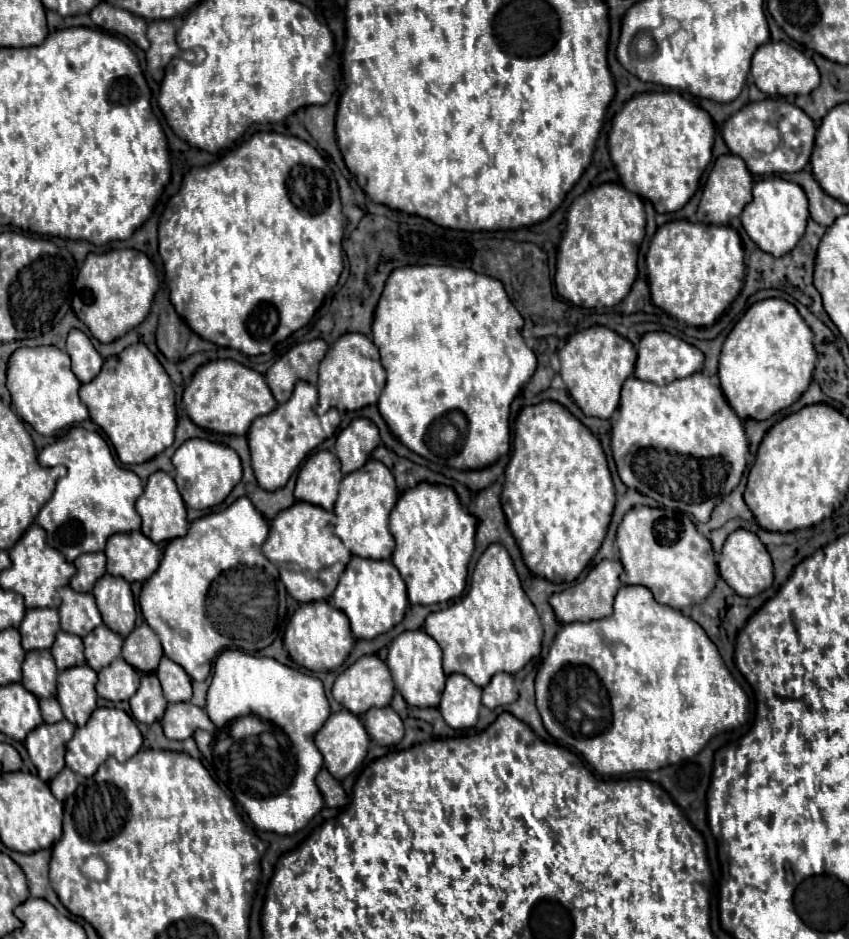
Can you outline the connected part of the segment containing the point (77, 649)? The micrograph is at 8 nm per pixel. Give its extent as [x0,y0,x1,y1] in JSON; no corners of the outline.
[51,631,85,671]

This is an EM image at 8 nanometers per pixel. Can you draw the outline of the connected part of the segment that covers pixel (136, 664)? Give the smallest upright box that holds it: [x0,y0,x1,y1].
[123,623,163,675]

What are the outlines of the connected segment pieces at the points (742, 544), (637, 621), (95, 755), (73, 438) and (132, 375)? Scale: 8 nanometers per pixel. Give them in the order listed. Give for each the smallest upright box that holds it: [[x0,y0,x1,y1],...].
[[719,529,773,597],[535,585,749,775],[65,709,143,777],[37,427,143,563],[79,343,177,465]]

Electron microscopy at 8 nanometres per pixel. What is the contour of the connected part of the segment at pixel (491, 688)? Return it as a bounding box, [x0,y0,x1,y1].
[483,673,519,709]

